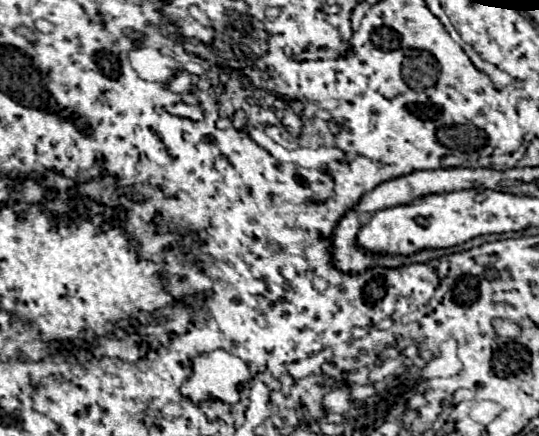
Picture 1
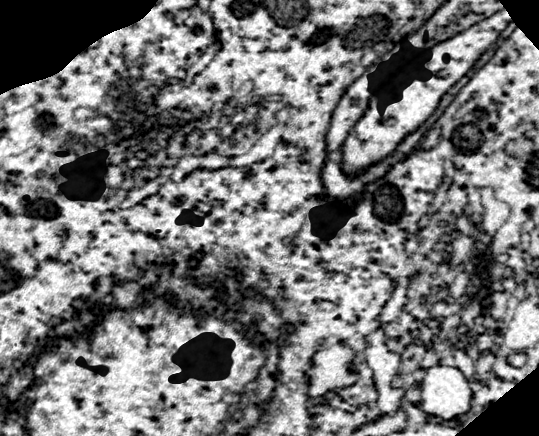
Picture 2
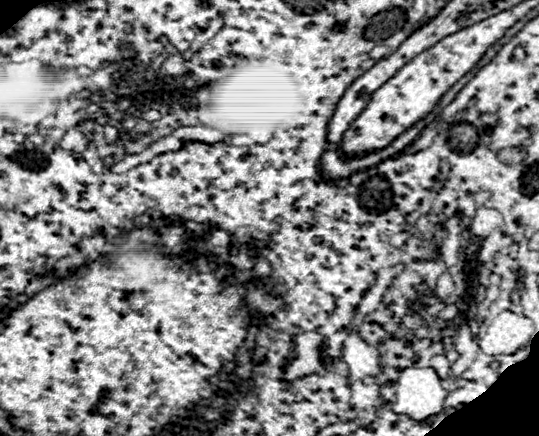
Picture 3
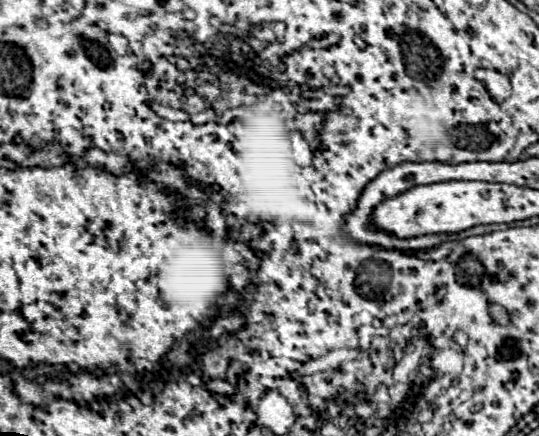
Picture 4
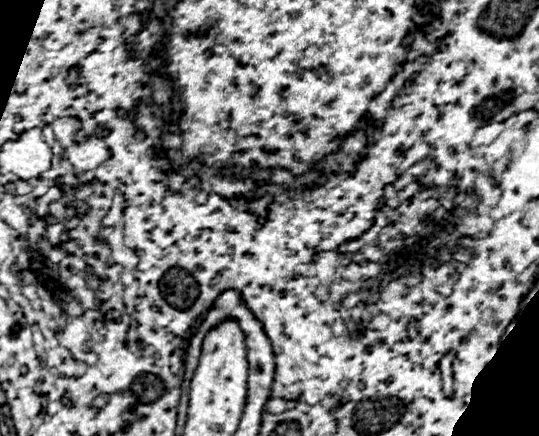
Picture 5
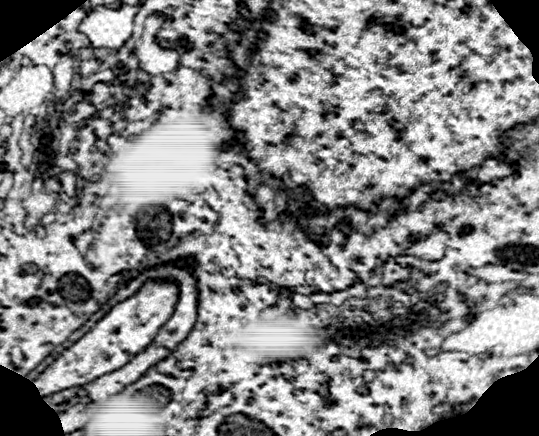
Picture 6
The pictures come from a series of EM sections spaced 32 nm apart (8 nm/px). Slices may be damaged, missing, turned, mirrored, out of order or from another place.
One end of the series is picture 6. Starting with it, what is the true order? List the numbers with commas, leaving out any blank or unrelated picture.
6, 5, 4, 3, 2, 1

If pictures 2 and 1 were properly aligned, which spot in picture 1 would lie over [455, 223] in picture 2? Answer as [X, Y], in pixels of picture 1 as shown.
[408, 346]

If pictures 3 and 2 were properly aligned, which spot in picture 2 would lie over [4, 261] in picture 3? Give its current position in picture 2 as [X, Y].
[19, 307]

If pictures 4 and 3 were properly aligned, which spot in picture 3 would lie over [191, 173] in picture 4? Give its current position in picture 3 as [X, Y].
[170, 206]

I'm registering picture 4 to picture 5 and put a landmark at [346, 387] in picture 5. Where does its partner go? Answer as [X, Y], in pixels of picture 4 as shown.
[400, 92]

